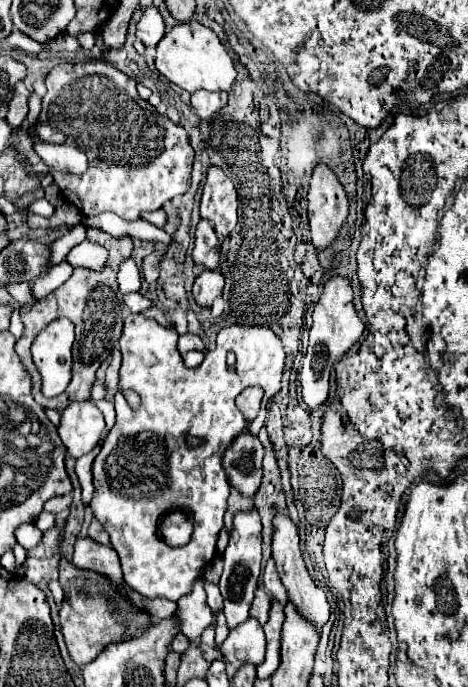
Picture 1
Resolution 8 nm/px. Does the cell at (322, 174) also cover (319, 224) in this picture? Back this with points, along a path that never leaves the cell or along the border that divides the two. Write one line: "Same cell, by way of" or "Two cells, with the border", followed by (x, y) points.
Same cell, by way of (331, 204)

